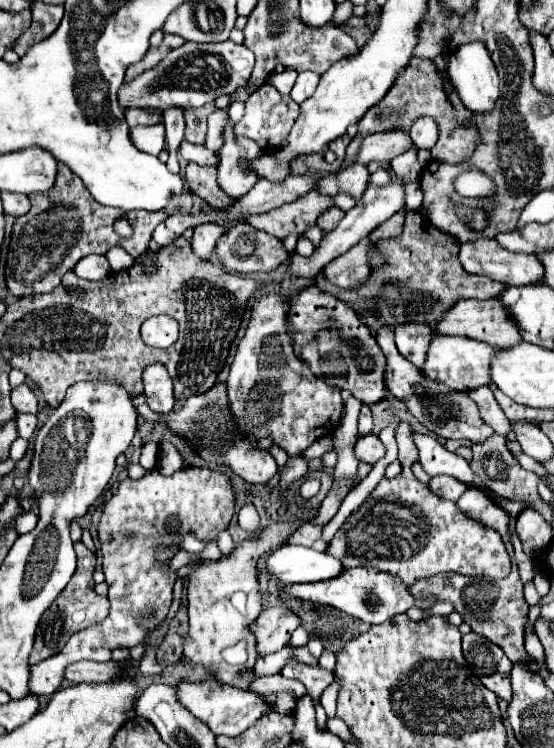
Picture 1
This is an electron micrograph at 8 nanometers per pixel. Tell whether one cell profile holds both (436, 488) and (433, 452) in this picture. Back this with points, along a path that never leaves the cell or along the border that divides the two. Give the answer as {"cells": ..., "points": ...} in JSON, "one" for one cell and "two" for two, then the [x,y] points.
{"cells":"two","points":[[431,477],[449,475],[453,478],[456,478],[457,480],[460,480],[461,482],[464,482],[464,485],[467,485],[469,488]]}

